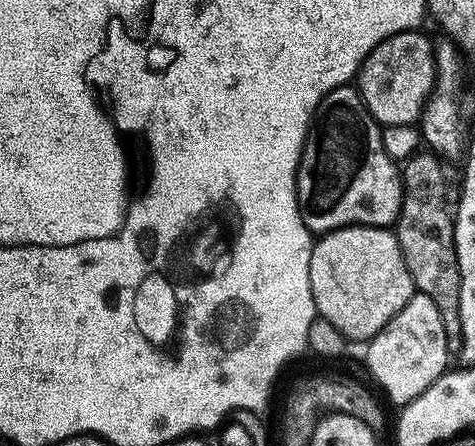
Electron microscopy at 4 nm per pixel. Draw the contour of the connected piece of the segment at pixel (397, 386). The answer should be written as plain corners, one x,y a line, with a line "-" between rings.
420,292
413,293
405,307
376,336
368,339
367,346
365,362
369,365
369,374
381,385
380,393
396,404
418,398
450,365
451,343
443,328
443,316
439,316
439,308
435,308
431,296

